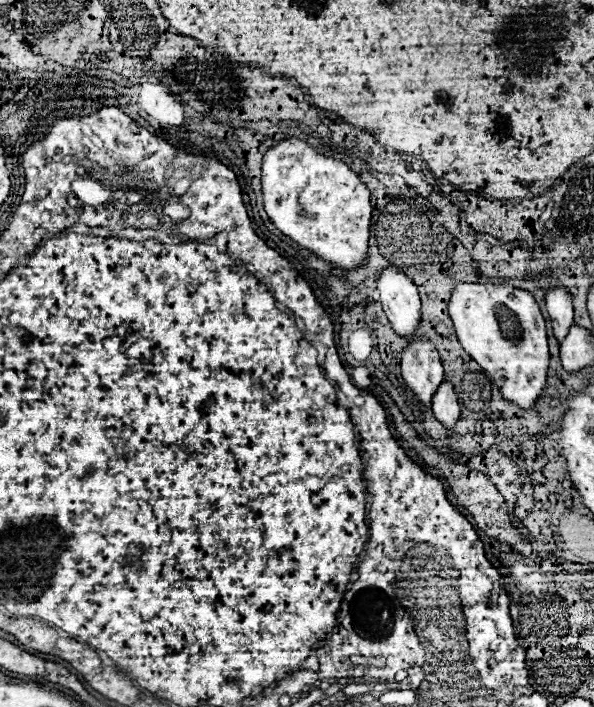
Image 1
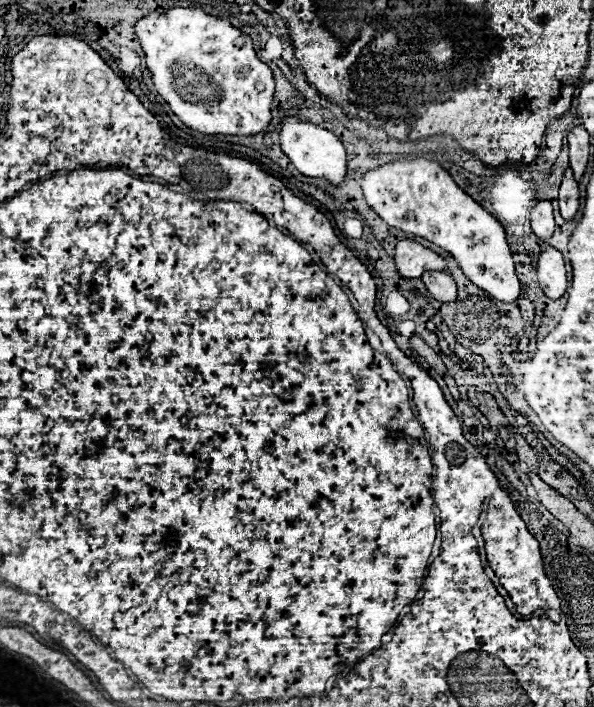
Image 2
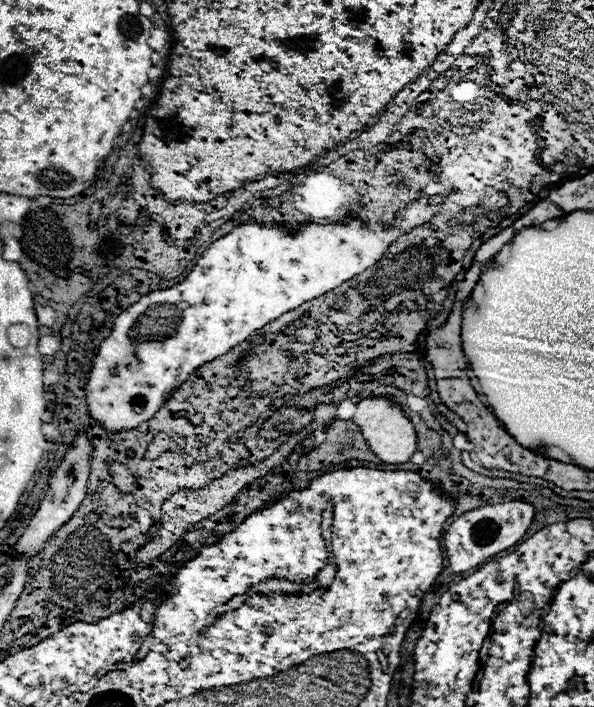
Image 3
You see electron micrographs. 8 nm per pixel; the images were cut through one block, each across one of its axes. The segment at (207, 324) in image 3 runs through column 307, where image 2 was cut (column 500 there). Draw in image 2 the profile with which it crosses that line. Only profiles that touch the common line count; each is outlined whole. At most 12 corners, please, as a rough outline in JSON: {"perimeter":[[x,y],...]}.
{"perimeter":[[432,160],[364,174],[390,226],[448,250],[500,302],[520,282],[502,224]]}

